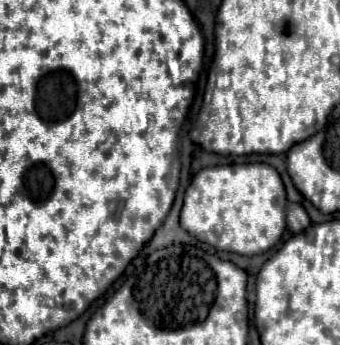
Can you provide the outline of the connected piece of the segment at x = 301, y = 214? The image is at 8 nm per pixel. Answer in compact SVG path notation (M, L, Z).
M289 203L287 205L287 227L293 233L303 233L311 225L307 211L299 203Z

